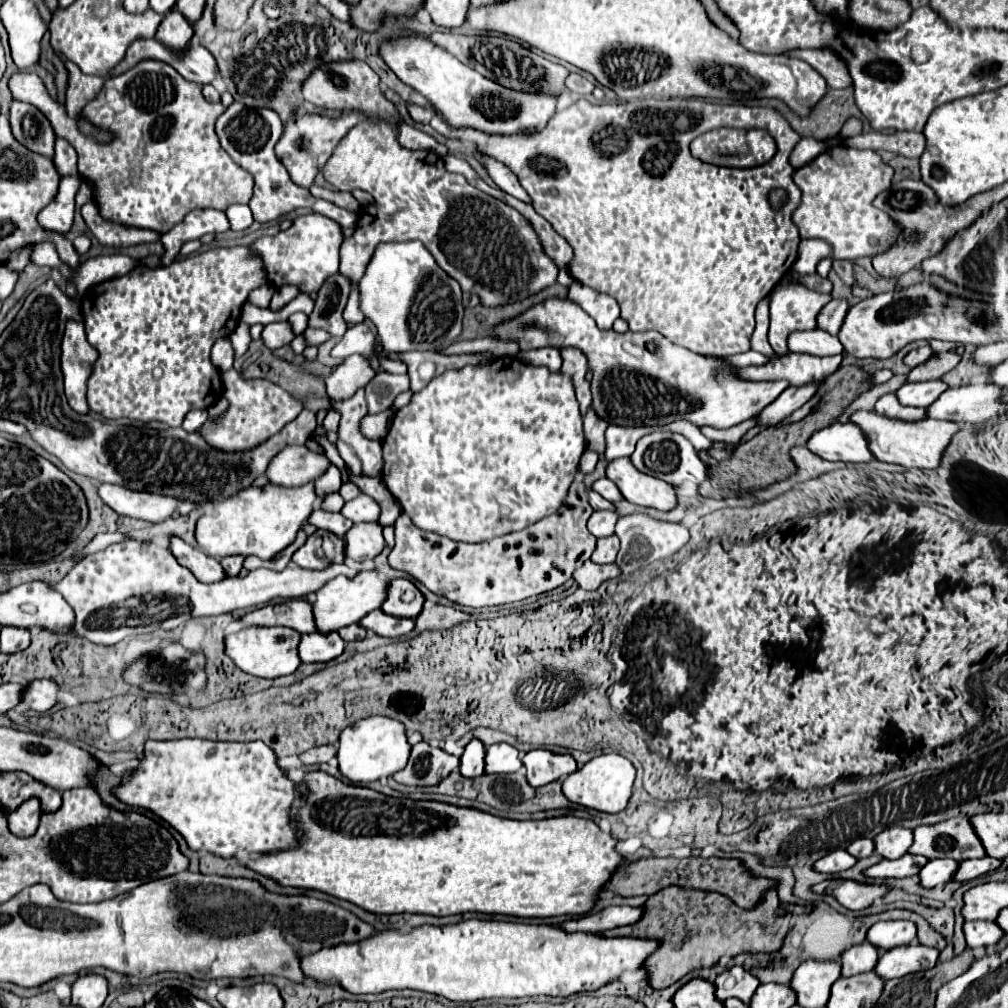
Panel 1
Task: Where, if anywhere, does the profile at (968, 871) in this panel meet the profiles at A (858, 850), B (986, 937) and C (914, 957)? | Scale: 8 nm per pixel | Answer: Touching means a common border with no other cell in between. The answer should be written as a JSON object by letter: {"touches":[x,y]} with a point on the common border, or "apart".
{"A":"apart","B":"apart","C":"apart"}

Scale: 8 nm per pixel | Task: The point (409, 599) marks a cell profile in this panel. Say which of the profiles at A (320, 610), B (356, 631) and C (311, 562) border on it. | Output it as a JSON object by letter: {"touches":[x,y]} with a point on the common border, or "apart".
{"A":{"touches":[386,595]},"B":"apart","C":"apart"}

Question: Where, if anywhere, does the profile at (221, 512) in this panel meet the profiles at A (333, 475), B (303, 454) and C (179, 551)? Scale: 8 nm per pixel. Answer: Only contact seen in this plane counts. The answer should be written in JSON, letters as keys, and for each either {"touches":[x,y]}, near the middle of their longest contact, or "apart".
{"A":{"touches":[315,491]},"B":{"touches":[291,486]},"C":{"touches":[207,553]}}

